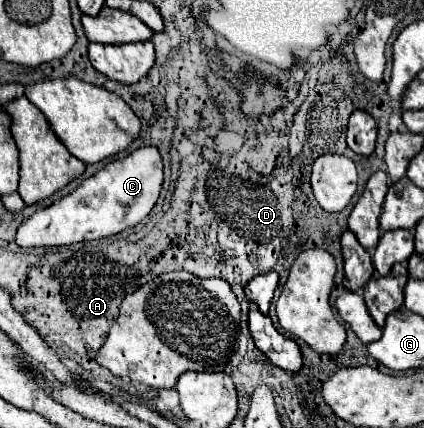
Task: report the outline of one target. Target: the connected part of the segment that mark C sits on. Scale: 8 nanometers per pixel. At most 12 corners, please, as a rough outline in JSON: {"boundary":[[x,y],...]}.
{"boundary":[[141,147],[35,211],[17,245],[121,233],[155,207],[157,147]]}

